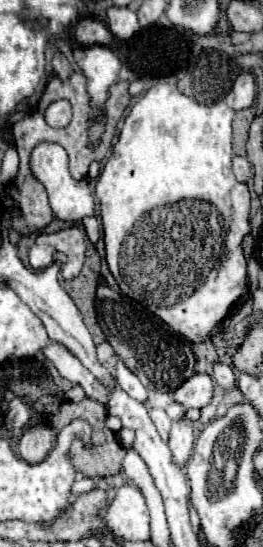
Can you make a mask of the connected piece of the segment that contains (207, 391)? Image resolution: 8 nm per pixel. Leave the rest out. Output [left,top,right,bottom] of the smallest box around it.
[172,374,214,408]

